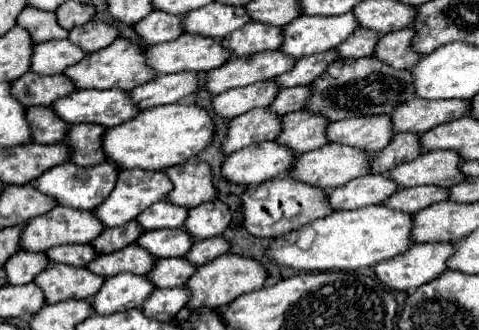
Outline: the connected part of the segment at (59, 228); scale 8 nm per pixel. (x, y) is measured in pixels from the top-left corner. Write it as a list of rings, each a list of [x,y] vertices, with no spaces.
[[[55,206],[51,212],[23,224],[19,248],[25,252],[47,252],[61,244],[89,244],[101,230],[103,226],[93,218],[93,212]]]

